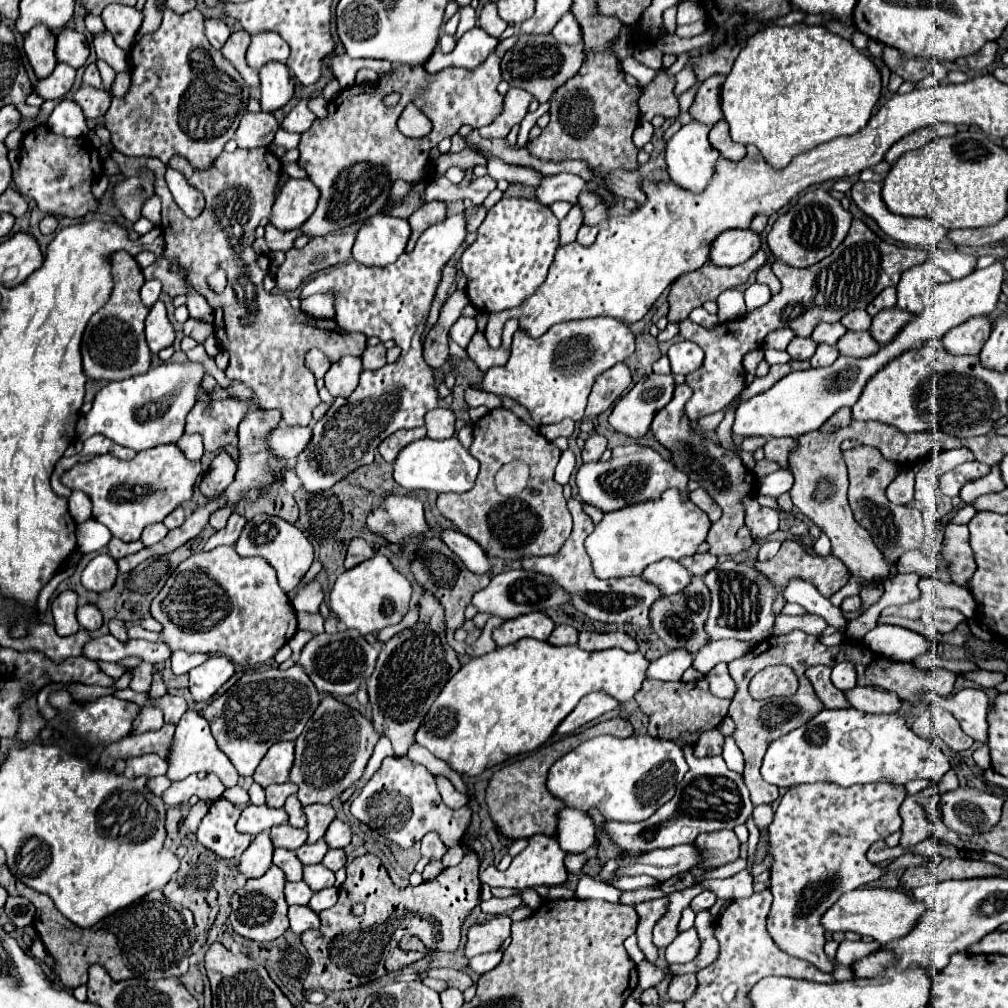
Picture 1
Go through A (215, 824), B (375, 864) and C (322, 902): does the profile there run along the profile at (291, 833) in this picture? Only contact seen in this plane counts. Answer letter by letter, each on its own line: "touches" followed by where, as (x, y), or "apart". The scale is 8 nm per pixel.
A: apart
B: apart
C: apart

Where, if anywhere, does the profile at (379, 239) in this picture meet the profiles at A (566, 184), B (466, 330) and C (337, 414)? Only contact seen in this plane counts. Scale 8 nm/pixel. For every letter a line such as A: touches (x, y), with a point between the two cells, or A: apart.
A: apart
B: apart
C: touches (377, 266)

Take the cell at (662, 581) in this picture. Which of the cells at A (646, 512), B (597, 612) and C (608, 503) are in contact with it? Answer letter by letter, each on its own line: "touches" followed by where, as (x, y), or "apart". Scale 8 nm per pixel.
A: touches (659, 561)
B: touches (653, 583)
C: apart

